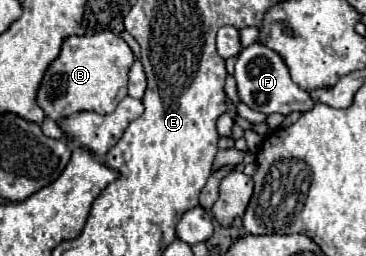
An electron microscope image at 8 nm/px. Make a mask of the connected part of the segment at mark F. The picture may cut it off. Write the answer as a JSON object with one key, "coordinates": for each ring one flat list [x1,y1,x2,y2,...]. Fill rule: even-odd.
{"coordinates":[[259,41,251,43,243,49,243,53,237,57,235,65,235,81,239,97,245,105,249,105,253,111,261,111,265,115,269,113,293,113,293,111,307,111,313,107,313,101,305,89,299,89,295,81,291,81,287,65,283,65,283,57,275,53,273,49,267,49,265,45,259,45]]}

